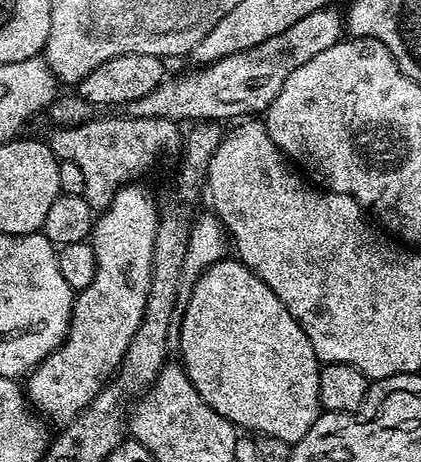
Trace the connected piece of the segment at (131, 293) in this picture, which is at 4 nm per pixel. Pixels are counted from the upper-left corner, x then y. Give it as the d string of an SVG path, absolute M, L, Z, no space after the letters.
M144 183L125 185L108 204L108 208L95 218L90 238L96 260L94 283L75 294L72 321L68 324L68 334L64 336L64 341L27 374L26 394L31 408L37 414L45 413L50 420L57 421L57 426L63 427L73 421L100 394L109 378L119 370L125 355L128 354L128 345L134 339L144 318L146 295L150 295L152 256L156 232L160 227L161 210L156 209L156 201L152 198L151 191L140 184Z

